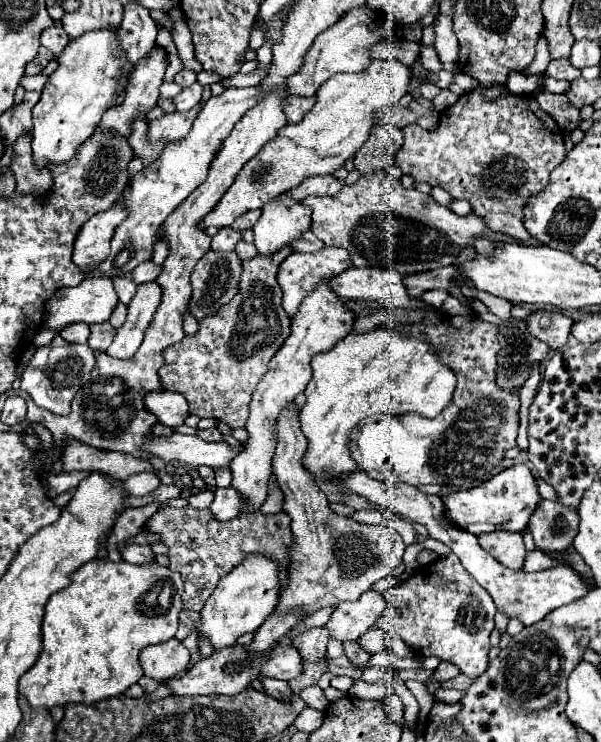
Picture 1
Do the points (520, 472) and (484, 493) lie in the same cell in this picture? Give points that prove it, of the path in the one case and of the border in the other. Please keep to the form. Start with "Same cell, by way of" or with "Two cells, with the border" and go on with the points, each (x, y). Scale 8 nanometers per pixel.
Same cell, by way of (512, 476)

